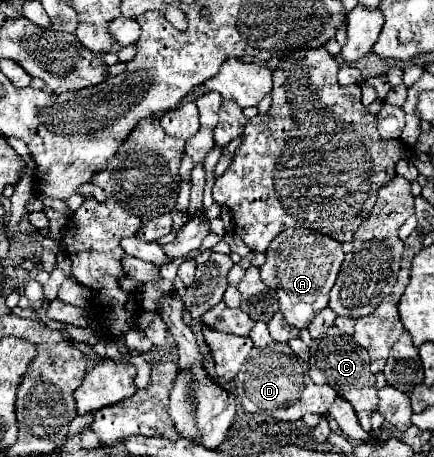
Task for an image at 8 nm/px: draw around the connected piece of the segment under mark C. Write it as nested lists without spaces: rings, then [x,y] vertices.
[[[336,326],[328,328],[328,332],[320,340],[312,340],[310,344],[310,378],[316,384],[328,384],[336,390],[336,394],[348,400],[362,424],[364,430],[370,430],[370,414],[378,408],[376,396],[376,376],[368,368],[368,352],[356,344],[356,340]]]

